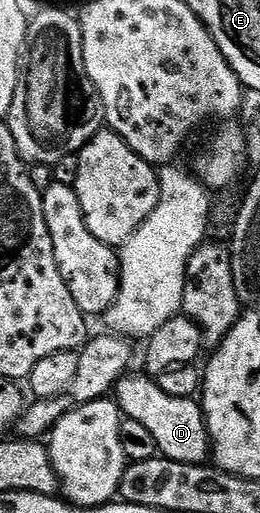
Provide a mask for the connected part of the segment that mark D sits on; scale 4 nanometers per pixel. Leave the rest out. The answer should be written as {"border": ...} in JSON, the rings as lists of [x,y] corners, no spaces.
{"border":[[[128,375],[120,379],[119,384],[115,386],[113,397],[119,403],[119,412],[124,418],[145,425],[146,430],[155,438],[156,447],[162,456],[177,463],[204,464],[211,451],[211,437],[207,433],[202,404],[189,397],[165,395],[154,376],[142,376]]]}

